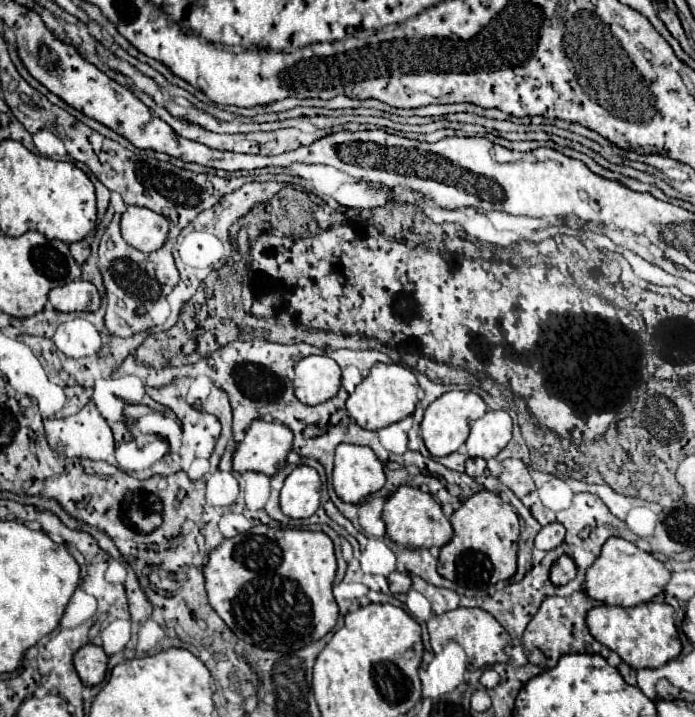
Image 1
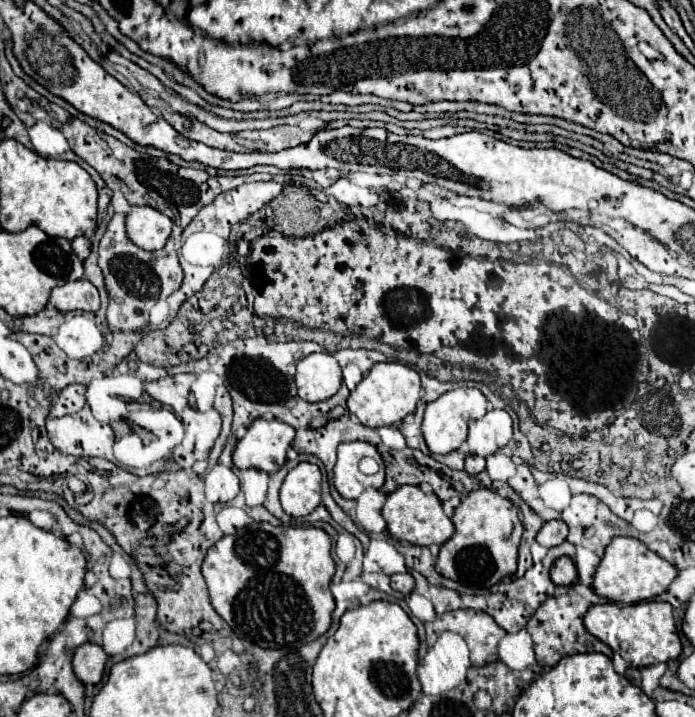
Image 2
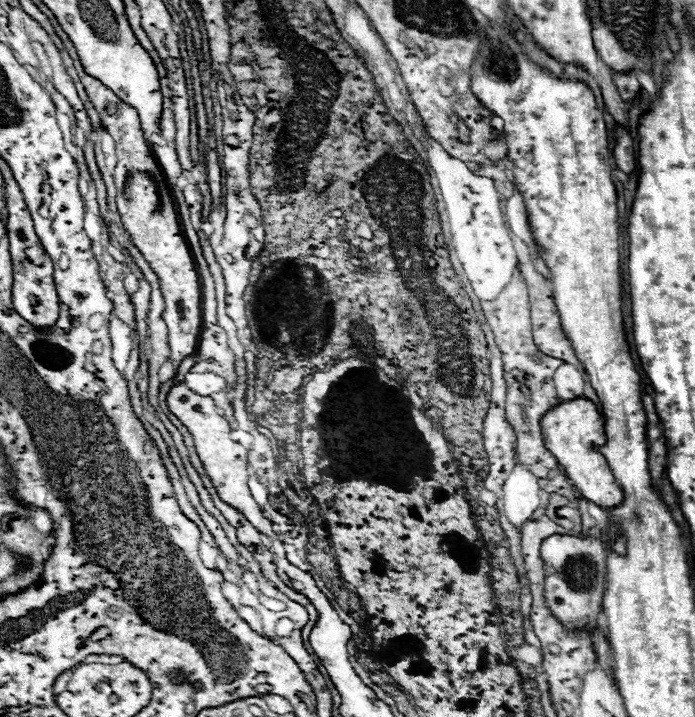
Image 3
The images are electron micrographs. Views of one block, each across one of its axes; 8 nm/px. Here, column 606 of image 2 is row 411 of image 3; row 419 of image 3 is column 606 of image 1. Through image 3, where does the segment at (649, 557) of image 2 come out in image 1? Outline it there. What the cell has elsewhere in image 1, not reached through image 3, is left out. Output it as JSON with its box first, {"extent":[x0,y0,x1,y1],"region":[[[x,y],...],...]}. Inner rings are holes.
{"extent":[586,538,672,608],"region":[[[610,538],[604,544],[602,554],[598,556],[598,560],[592,564],[592,568],[586,574],[586,592],[594,600],[628,608],[658,596],[670,582],[670,576],[672,572],[664,566],[664,562],[640,550],[634,542],[628,542],[624,538]]]}

